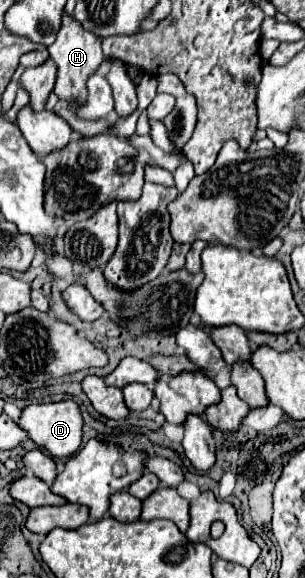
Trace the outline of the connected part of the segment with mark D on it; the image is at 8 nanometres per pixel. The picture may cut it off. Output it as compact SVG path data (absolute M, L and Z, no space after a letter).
M73 400L27 406L27 408L23 410L23 414L21 414L21 418L19 418L17 424L29 434L29 438L31 438L39 448L45 448L45 450L47 450L51 456L55 456L55 458L73 456L73 454L79 450L83 420L81 420L79 406L77 406Z

